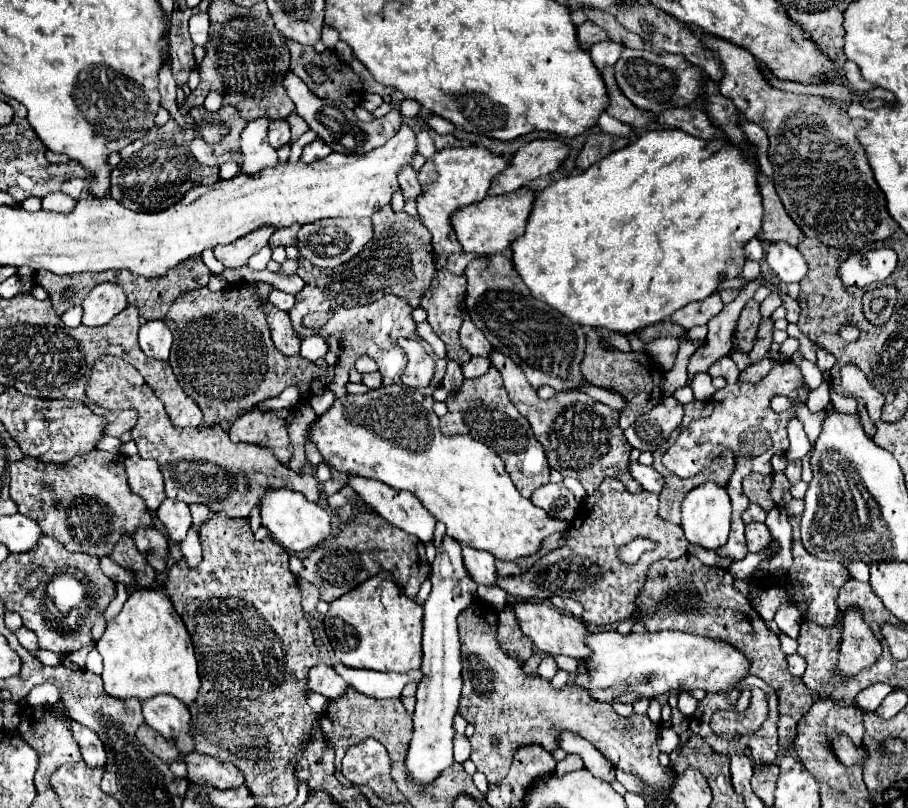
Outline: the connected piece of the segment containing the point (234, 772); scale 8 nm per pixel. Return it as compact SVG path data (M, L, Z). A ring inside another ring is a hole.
M193 752L189 756L185 756L185 764L187 764L187 772L189 772L189 780L193 782L209 782L217 788L237 788L244 784L244 774L233 764L221 762L217 758Z

